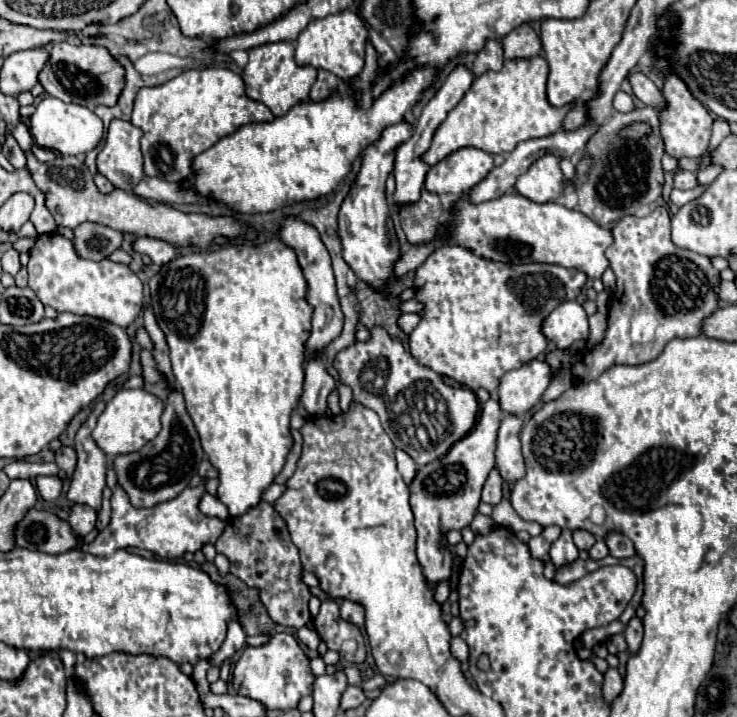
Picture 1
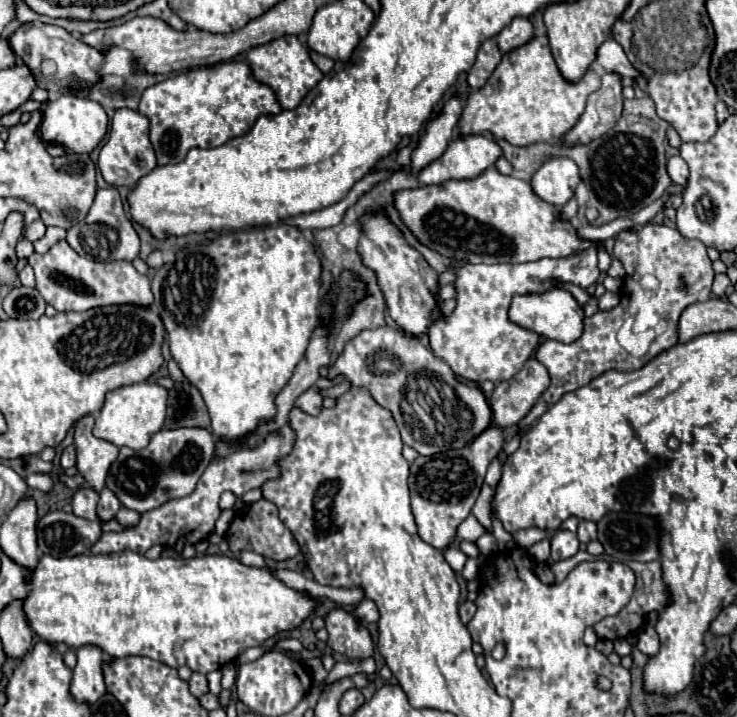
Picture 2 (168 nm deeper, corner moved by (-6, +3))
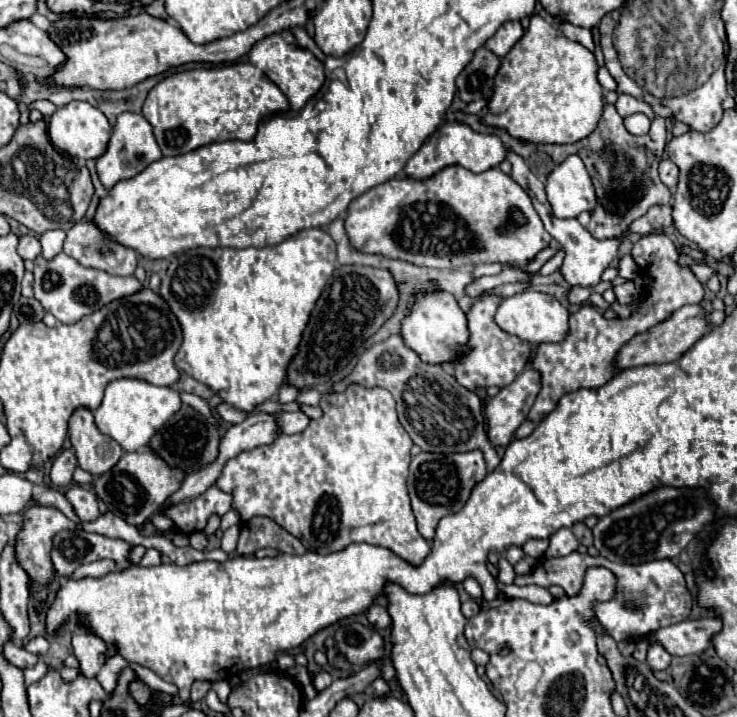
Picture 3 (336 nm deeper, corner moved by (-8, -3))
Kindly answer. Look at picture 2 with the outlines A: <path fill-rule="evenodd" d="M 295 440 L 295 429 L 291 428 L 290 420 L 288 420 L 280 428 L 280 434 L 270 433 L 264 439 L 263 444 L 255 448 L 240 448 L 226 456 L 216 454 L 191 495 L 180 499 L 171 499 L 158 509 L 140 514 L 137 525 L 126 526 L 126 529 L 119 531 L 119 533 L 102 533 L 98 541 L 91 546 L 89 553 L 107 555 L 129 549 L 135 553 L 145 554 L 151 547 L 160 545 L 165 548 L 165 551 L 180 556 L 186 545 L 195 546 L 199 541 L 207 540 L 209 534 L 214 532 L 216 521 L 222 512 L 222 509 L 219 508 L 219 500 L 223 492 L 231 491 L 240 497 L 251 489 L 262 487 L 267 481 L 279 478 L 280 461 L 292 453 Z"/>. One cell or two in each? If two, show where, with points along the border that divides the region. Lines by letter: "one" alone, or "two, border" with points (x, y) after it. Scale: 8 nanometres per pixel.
A: one

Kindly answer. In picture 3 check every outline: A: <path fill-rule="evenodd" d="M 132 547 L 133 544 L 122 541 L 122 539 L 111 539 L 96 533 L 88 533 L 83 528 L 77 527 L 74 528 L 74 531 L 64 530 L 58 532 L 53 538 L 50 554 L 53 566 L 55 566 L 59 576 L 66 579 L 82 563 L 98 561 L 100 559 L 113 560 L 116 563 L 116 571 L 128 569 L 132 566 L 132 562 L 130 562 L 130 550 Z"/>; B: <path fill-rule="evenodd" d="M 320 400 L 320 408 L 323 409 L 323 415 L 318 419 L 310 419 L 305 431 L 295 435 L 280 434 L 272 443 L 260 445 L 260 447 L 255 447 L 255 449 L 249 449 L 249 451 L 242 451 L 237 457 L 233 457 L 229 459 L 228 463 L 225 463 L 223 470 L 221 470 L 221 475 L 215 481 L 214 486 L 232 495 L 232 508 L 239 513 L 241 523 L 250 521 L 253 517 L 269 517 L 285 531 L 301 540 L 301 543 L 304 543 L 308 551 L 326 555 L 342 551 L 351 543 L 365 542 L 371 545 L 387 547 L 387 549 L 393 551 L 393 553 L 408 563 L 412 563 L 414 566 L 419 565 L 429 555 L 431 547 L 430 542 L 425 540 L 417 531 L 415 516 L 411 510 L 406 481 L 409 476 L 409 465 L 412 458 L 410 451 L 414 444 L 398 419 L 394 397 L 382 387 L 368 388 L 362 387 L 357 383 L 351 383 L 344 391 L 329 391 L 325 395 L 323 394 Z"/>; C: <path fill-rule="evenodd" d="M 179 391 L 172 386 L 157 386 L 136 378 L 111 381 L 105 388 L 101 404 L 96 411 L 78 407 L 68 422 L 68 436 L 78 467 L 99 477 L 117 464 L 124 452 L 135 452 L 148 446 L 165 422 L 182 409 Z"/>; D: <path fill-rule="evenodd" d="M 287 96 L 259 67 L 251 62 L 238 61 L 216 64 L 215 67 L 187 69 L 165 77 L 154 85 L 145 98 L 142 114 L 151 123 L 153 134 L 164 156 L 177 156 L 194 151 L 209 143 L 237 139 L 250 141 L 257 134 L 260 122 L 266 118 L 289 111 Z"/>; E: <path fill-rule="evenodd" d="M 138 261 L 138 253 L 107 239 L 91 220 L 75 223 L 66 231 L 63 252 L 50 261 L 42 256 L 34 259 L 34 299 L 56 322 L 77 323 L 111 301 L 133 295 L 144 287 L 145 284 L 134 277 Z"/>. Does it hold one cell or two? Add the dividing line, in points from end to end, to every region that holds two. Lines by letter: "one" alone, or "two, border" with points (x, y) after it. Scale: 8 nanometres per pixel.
A: one
B: one
C: two, border (94, 412), (93, 419), (96, 426), (103, 433), (108, 434), (124, 451)
D: one
E: two, border (63, 252), (84, 266), (105, 270), (110, 274), (118, 276), (133, 275)

